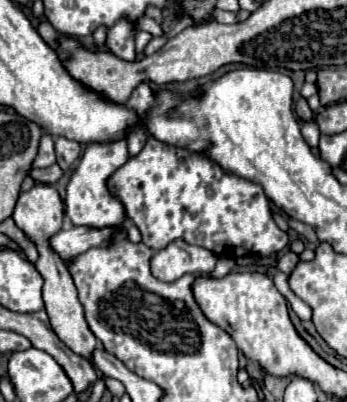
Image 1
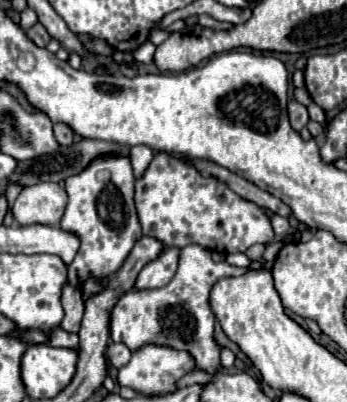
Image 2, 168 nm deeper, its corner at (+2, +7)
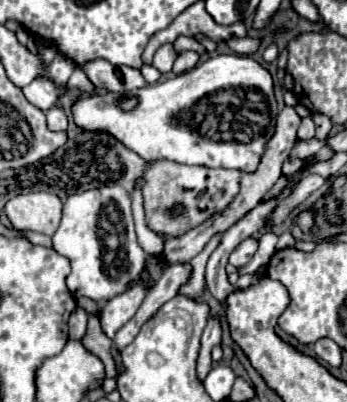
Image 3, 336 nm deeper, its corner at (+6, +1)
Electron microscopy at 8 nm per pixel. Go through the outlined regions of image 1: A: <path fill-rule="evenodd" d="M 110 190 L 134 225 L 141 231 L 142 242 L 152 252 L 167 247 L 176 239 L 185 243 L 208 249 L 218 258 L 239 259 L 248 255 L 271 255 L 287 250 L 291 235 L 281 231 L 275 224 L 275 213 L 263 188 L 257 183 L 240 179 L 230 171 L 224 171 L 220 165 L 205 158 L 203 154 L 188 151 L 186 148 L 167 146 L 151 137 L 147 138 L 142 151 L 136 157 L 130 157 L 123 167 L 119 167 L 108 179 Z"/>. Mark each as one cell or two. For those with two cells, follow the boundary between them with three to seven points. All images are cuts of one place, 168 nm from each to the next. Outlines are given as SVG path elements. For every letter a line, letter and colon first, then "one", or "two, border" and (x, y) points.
A: one

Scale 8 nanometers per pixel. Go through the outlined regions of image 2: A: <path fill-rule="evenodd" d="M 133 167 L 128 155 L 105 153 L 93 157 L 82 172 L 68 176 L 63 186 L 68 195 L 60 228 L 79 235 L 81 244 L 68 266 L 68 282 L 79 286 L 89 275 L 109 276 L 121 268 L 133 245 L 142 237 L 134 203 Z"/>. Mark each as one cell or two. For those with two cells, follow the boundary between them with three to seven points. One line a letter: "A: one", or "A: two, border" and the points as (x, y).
A: one

